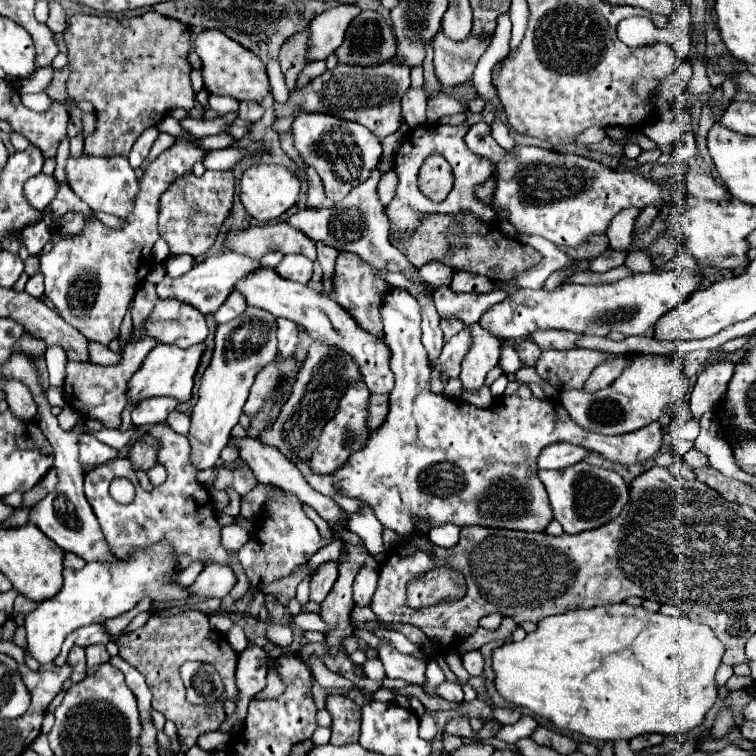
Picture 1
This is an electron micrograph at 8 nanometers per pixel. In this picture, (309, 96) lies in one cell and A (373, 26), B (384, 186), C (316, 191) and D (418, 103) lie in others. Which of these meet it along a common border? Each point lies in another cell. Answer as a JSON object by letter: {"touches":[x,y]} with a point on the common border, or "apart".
{"A":{"touches":[363,65]},"B":"apart","C":"apart","D":{"touches":[401,103]}}

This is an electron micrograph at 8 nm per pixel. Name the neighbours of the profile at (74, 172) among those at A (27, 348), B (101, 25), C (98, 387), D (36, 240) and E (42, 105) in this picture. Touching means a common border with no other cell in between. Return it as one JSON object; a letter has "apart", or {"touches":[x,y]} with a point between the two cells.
{"A":"apart","B":{"touches":[103,155]},"C":"apart","D":"apart","E":"apart"}

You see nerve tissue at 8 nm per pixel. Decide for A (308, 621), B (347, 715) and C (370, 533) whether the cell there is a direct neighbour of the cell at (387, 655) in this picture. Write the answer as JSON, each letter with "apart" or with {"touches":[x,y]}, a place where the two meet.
{"A":"apart","B":"apart","C":"apart"}

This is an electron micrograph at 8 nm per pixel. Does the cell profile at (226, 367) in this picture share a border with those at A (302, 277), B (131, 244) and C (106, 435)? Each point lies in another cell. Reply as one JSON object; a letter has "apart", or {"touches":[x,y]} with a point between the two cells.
{"A":"apart","B":"apart","C":"apart"}

